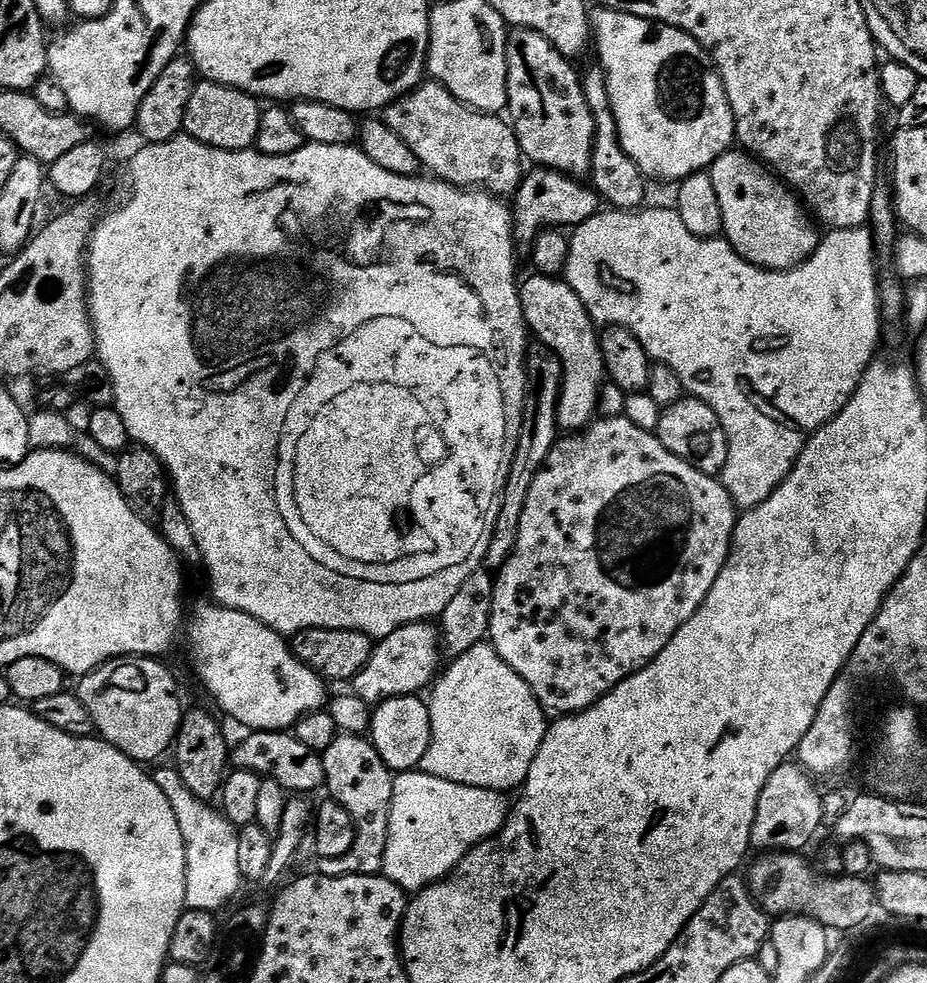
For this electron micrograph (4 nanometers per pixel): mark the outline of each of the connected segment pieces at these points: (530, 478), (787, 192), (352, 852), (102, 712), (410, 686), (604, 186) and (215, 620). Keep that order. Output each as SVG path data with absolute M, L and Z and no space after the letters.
M533 347L525 359L524 373L528 376L528 393L524 399L524 413L520 419L520 433L515 441L514 458L512 465L508 468L506 486L500 499L500 509L498 518L494 522L488 553L484 555L482 567L474 574L470 574L470 578L466 578L462 590L458 590L454 598L450 598L450 606L446 606L446 610L438 618L438 632L442 637L443 651L445 648L450 654L449 657L452 658L461 656L476 644L485 643L496 589L493 574L499 573L504 567L518 542L518 530L522 526L522 510L526 510L526 498L530 494L530 486L534 486L534 478L538 478L538 470L542 470L546 458L550 458L550 450L558 439L560 423L556 407L563 378L563 368L559 358L546 347Z
M743 150L724 152L712 164L710 175L714 182L714 191L718 193L718 206L722 206L723 235L742 259L759 268L787 272L814 254L822 236L821 233L816 233L817 225L807 207L779 176L769 171L755 156Z
M338 734L322 754L324 783L331 799L338 801L354 818L354 846L342 858L320 860L321 876L374 876L384 867L386 838L390 830L390 802L394 794L394 774L382 762L375 743L364 736Z
M117 656L79 677L78 695L86 710L90 710L92 726L99 739L105 740L141 766L148 766L151 760L158 759L167 748L169 751L175 745L180 720L185 713L185 709L180 708L180 688L176 685L171 670L160 663L164 662L146 656Z
M431 623L407 624L394 630L394 634L383 637L373 647L366 666L362 666L362 670L350 681L351 691L370 706L395 696L423 693L423 688L427 689L438 676L436 648L438 652L438 632Z
M592 66L588 73L586 71L583 73L582 83L584 97L596 123L596 137L592 143L591 187L600 193L601 201L613 209L621 212L639 209L645 203L646 177L643 170L634 162L634 158L630 158L626 150L622 150L622 142L618 138L618 126L614 122L614 114L610 106L610 94L606 90L604 71L599 66Z
M208 602L205 608L197 610L196 617L188 628L188 640L192 643L192 664L196 667L205 690L216 699L217 706L226 715L233 716L240 724L245 724L245 729L261 732L288 730L304 716L325 707L324 677L310 670L296 657L285 637L250 614Z

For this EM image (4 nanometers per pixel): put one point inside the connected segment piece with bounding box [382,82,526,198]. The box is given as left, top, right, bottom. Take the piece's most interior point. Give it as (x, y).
(461, 146)

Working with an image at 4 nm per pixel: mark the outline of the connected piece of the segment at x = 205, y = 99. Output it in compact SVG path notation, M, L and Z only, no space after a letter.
M201 79L190 94L190 102L186 106L184 132L211 148L242 152L255 145L261 111L262 104L257 97Z

